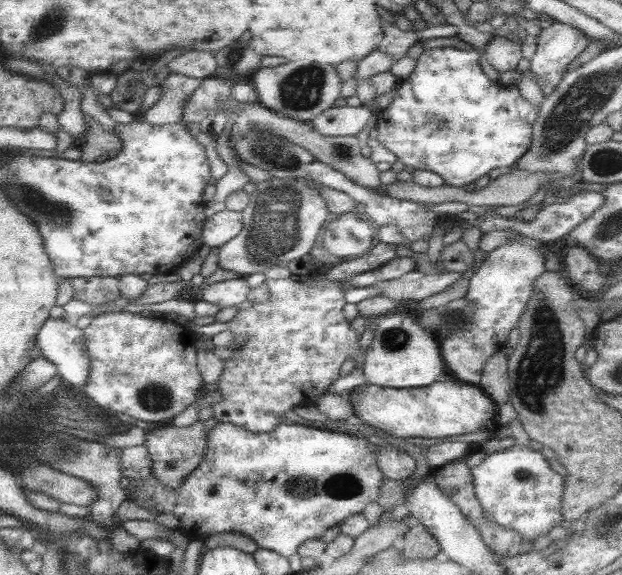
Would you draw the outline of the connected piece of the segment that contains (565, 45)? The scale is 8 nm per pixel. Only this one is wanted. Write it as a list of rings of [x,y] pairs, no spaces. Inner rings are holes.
[[[556,22],[541,29],[535,37],[536,48],[528,59],[528,69],[533,73],[534,81],[539,83],[539,90],[547,95],[557,86],[566,67],[583,51],[589,39],[581,31]]]

